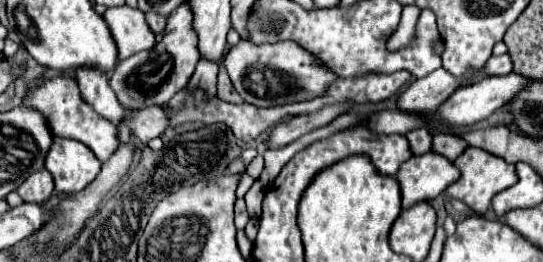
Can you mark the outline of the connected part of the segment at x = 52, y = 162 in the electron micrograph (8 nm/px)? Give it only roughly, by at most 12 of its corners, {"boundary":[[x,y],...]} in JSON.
{"boundary":[[55,137],[45,159],[55,191],[81,191],[101,163],[83,143]]}

